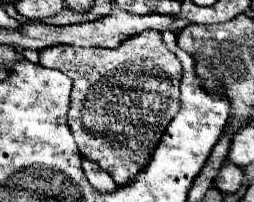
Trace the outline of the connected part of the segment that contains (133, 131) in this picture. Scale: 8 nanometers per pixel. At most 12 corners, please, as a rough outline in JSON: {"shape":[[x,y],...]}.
{"shape":[[161,33],[117,49],[57,45],[69,127],[117,185],[179,109]]}

